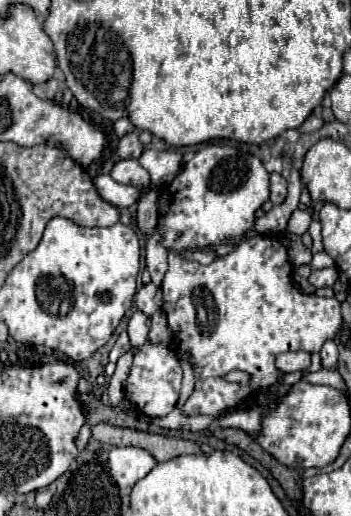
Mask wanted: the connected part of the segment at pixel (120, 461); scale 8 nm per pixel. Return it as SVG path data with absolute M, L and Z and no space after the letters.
M126 446L126 448L112 448L108 466L110 466L112 478L120 488L128 488L128 486L132 488L156 466L156 460L144 448Z

